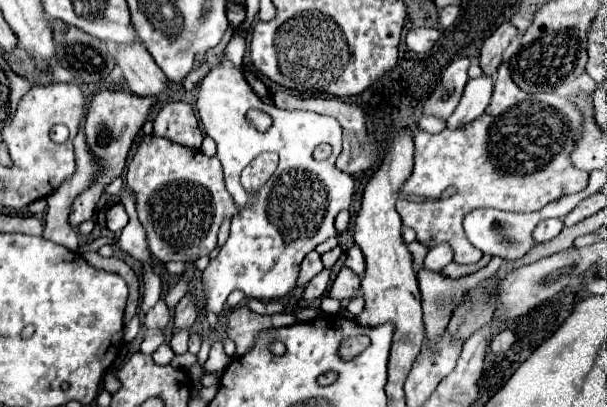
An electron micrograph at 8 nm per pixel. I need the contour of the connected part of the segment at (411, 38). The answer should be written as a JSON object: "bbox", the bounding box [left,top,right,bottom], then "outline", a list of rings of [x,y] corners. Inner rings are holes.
{"bbox":[407,29,441,53],"outline":[[[413,29],[407,35],[407,47],[415,53],[427,53],[435,45],[439,35],[441,33],[437,29]]]}

